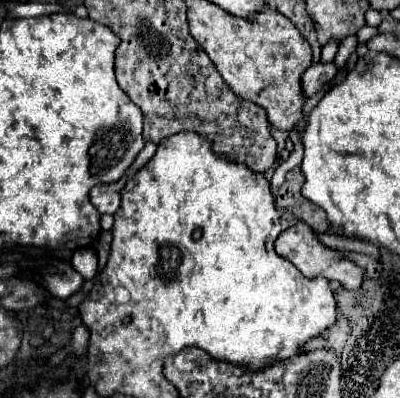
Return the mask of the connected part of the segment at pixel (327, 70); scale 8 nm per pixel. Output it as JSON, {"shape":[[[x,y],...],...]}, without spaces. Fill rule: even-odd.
{"shape":[[[312,64],[304,74],[302,74],[302,92],[306,98],[314,96],[316,92],[322,90],[324,84],[328,84],[336,76],[338,68],[334,64]]]}

